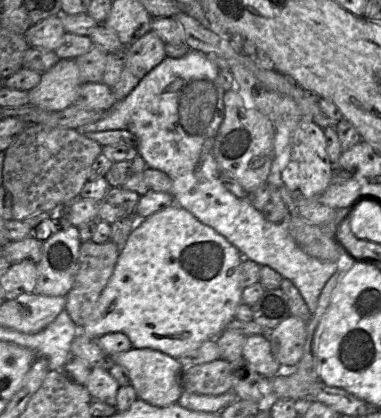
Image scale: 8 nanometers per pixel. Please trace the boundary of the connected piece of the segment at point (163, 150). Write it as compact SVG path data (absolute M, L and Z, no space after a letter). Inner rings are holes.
M197 50L181 58L166 56L164 60L146 74L133 91L118 101L98 121L76 128L81 132L127 130L137 138L136 149L147 166L166 173L172 180L170 194L175 204L190 212L203 224L223 235L242 254L260 266L266 265L287 278L297 287L311 314L315 312L320 293L328 279L338 272L338 263L322 261L306 254L295 242L285 223L266 220L261 212L246 198L237 198L228 191L220 180L220 168L214 155L214 143L224 119L224 94L220 85L219 68L206 54Z

